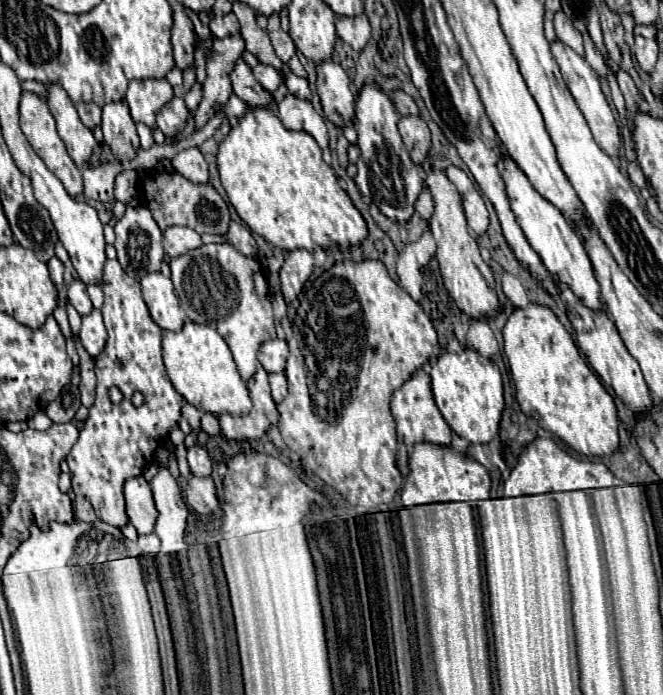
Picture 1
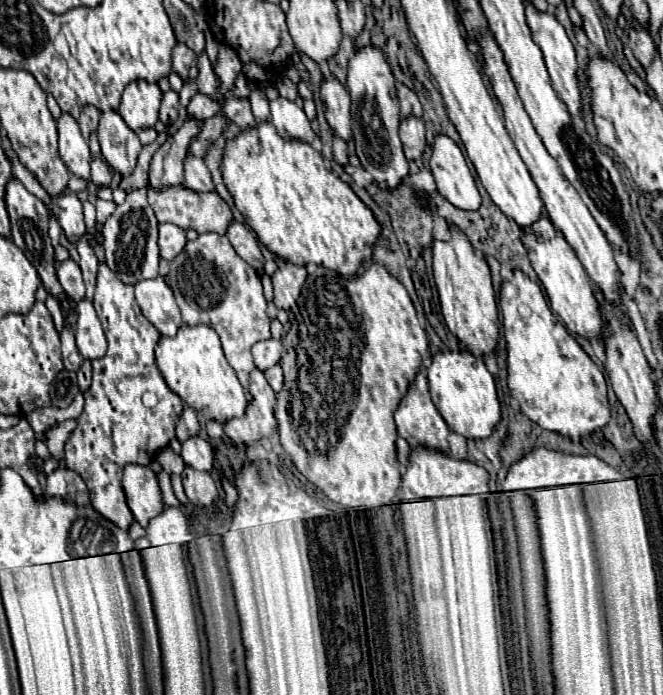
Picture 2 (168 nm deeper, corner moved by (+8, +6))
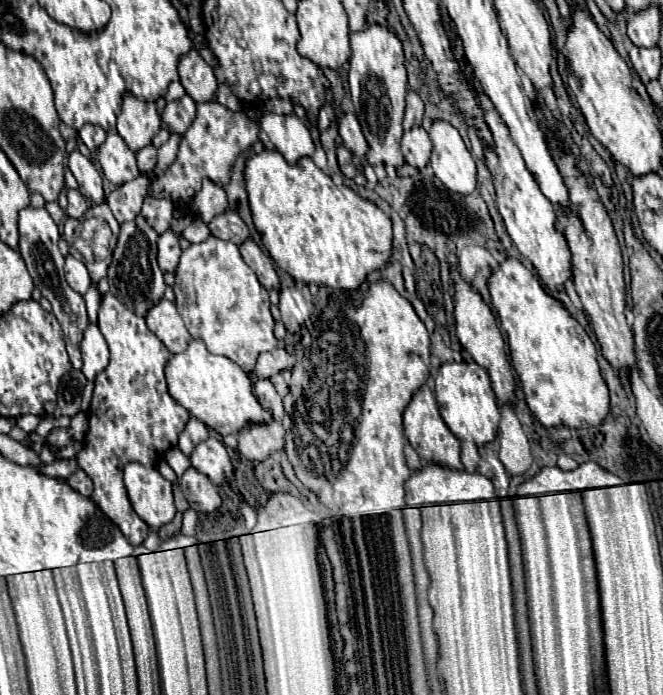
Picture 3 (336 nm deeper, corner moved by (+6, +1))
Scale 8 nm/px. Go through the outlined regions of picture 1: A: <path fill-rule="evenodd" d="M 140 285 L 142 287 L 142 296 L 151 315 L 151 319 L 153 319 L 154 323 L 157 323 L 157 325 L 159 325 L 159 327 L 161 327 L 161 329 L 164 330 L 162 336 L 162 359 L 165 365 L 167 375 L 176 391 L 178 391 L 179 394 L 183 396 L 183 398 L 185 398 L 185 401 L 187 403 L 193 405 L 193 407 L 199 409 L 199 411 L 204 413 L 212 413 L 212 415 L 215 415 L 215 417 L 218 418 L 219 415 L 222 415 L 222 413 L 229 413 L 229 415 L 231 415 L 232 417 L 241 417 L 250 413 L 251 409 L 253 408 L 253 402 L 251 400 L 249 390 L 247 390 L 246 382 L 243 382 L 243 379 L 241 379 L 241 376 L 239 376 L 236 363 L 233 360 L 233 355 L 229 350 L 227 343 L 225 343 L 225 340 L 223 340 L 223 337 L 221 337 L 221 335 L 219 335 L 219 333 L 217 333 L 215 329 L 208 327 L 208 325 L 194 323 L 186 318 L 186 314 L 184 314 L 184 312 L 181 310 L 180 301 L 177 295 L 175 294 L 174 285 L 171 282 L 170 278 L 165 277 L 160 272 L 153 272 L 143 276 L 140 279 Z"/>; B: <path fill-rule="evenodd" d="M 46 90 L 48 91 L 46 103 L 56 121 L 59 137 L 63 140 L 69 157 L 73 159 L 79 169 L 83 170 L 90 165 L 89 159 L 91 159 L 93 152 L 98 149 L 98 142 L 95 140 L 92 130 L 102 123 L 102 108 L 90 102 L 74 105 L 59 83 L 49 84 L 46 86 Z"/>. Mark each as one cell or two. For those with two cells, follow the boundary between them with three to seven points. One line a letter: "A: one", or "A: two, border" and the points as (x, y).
A: two, border (187, 319), (177, 331), (164, 330)
B: two, border (76, 106), (78, 117), (91, 130)

